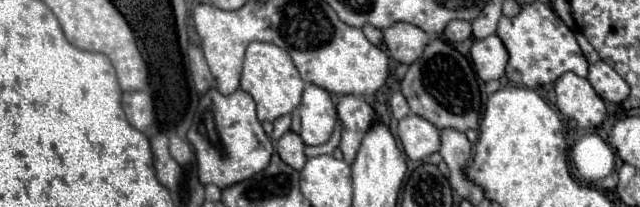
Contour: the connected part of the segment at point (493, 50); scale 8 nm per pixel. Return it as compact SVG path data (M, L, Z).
M489 35L473 43L471 59L475 63L477 75L483 81L491 81L491 79L501 79L505 75L509 53L497 35Z

